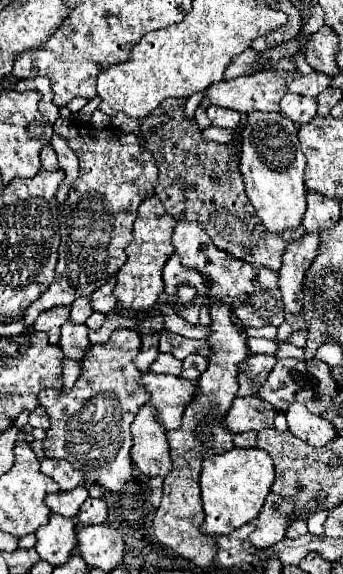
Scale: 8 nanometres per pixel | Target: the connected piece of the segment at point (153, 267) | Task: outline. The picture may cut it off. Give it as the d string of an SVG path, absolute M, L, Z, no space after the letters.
M157 195L145 199L139 205L135 227L133 227L133 241L127 245L127 261L117 273L117 285L113 289L115 299L121 303L121 307L131 311L149 311L155 307L159 295L163 293L163 281L161 281L161 269L165 261L175 253L175 247L171 243L175 219L165 211L163 203L157 199Z

